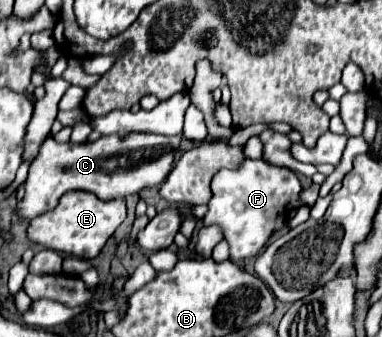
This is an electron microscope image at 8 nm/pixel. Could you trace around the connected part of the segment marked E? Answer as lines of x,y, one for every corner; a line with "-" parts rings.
69,191
59,199
55,209
45,211
45,213
41,213
35,219
29,221
27,237
33,243
39,243
39,245
43,245
47,249
73,253
77,257
91,259
101,251
105,241
121,225
121,221
125,219
125,213
127,213
125,199
101,201
99,197
95,197
89,191

